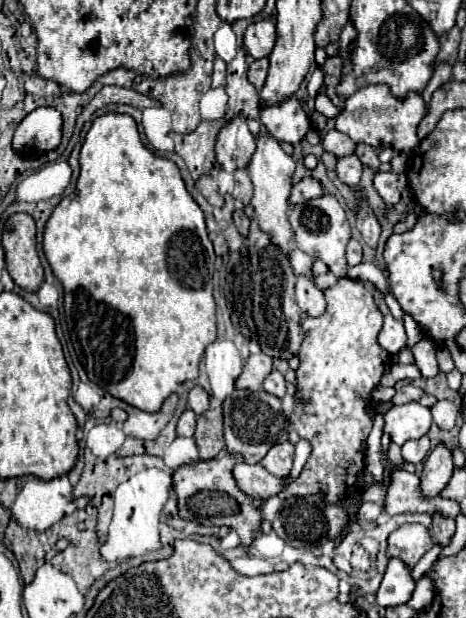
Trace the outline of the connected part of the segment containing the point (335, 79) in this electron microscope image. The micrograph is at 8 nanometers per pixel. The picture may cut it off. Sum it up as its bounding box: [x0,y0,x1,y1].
[324,41,354,109]

